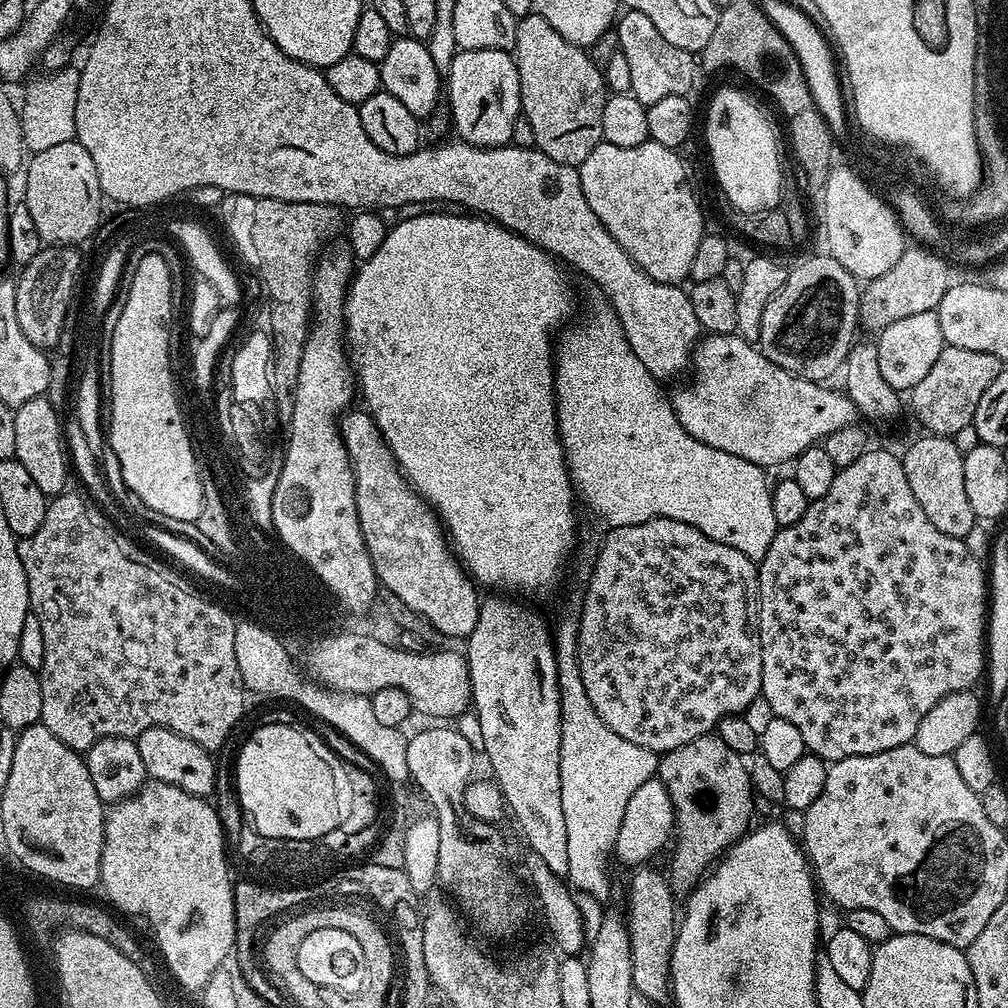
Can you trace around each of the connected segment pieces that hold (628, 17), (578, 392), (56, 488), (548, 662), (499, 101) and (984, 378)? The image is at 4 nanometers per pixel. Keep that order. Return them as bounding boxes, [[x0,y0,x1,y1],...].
[[614,10,698,106],[554,306,778,561],[14,395,70,498],[466,594,570,878],[446,48,520,148],[910,346,1002,438]]

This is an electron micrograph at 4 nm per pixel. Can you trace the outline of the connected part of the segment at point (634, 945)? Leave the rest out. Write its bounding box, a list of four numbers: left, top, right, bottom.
[624,868,678,1004]

